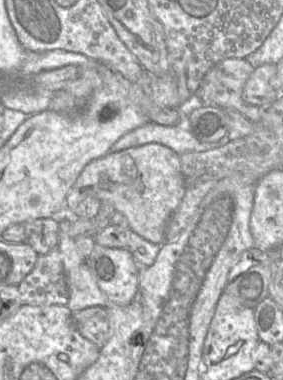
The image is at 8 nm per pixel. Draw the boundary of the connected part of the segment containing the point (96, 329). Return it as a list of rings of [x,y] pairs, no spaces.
[[[92,306],[73,313],[72,322],[78,332],[101,349],[111,334],[111,321],[104,307]]]

